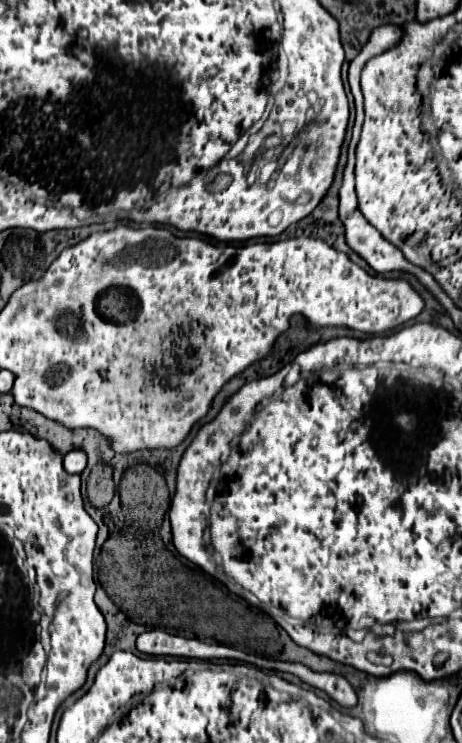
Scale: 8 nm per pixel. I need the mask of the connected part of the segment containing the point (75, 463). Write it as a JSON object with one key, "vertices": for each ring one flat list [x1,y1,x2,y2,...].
{"vertices":[[72,449,64,455,64,469,68,473,82,473,86,467,86,453,82,449]]}

